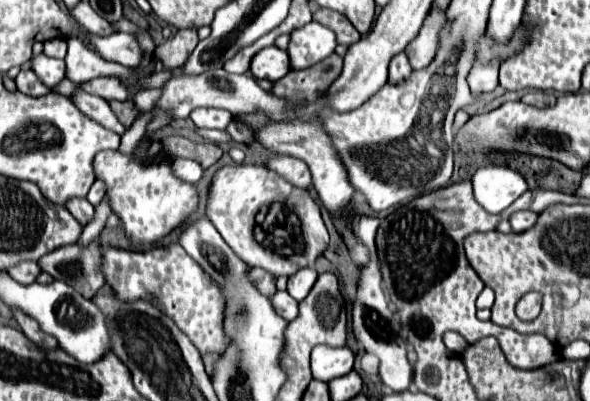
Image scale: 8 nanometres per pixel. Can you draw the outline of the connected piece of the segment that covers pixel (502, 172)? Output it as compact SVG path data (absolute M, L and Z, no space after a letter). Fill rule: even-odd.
M487 165L479 167L471 179L475 199L487 213L501 213L521 193L525 193L527 181L517 171L507 166Z

